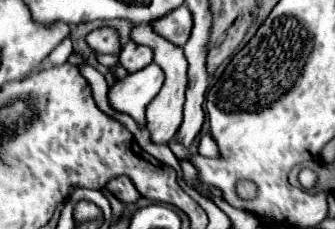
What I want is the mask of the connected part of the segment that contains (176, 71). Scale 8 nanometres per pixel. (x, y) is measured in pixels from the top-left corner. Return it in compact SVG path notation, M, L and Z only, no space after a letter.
M132 25L130 37L134 43L144 43L154 49L154 63L158 63L166 75L166 81L160 89L160 93L154 97L154 101L146 109L146 121L148 121L148 131L152 135L154 143L168 143L176 131L182 125L182 105L184 105L184 93L186 93L186 71L188 71L188 61L184 57L182 47L170 43L162 35L156 35L156 31L150 25Z

